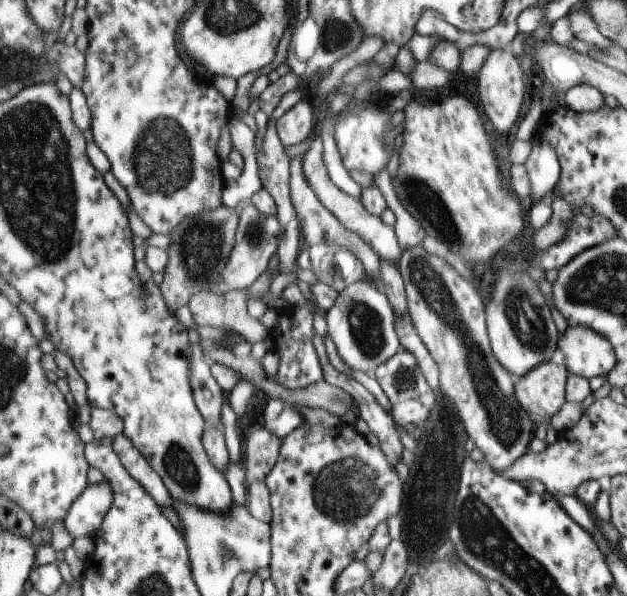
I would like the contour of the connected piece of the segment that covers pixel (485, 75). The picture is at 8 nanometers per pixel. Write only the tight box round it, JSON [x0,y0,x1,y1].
[477,48,526,133]

